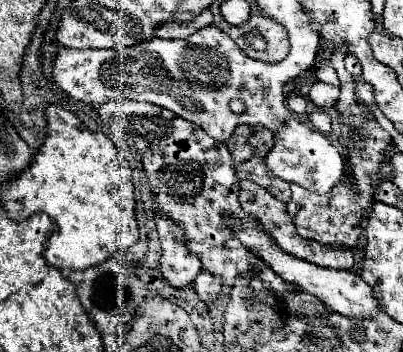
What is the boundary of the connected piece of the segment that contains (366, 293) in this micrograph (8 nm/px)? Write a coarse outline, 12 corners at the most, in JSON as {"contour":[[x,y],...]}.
{"contour":[[232,221],[236,237],[282,279],[334,313],[384,311],[358,273],[324,269]]}

